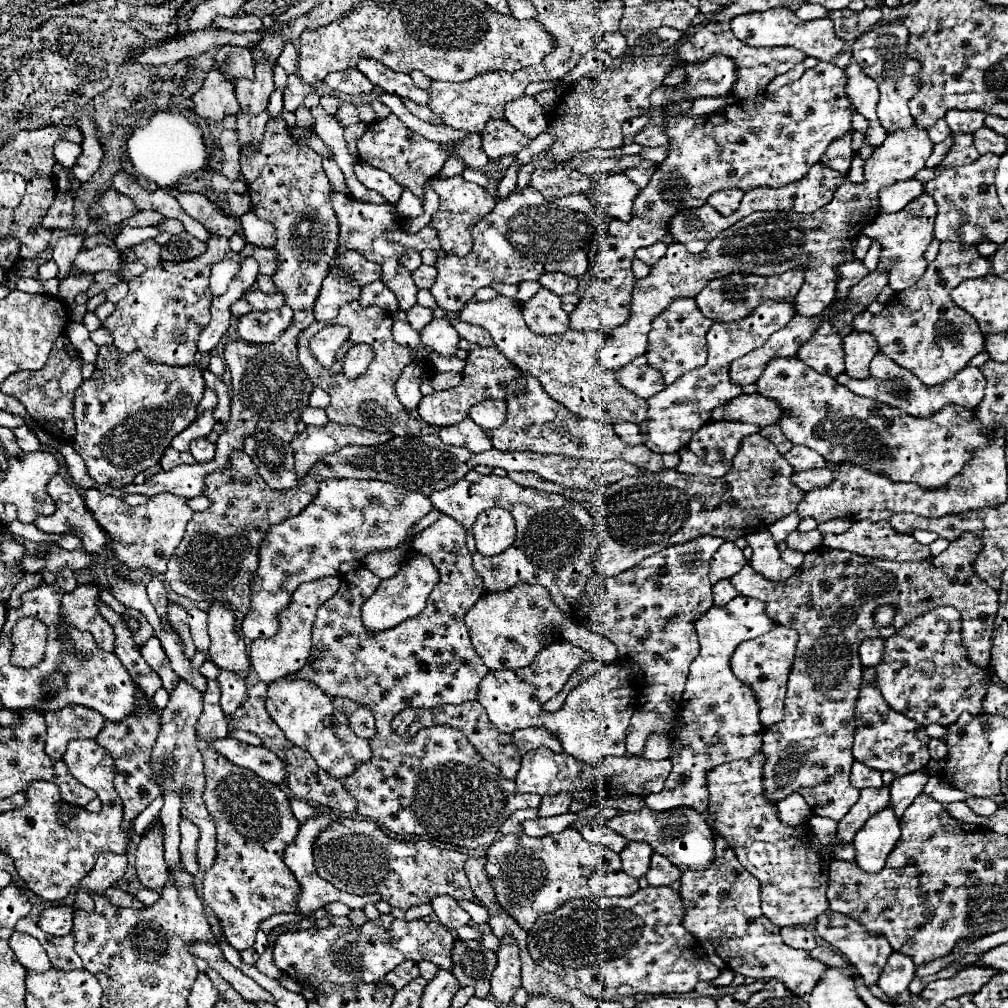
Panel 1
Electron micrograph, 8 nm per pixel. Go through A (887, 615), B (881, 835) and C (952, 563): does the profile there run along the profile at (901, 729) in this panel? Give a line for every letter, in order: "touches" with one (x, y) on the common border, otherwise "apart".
A: apart
B: apart
C: touches (854, 716)

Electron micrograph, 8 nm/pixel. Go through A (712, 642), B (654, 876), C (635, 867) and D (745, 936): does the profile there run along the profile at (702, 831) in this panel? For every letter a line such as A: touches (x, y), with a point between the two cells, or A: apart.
A: touches (675, 808)
B: touches (668, 860)
C: touches (643, 841)
D: touches (710, 863)

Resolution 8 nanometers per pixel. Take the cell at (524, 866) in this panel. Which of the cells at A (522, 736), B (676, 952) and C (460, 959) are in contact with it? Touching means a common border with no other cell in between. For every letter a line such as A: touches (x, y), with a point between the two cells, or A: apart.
A: apart
B: touches (579, 898)
C: apart

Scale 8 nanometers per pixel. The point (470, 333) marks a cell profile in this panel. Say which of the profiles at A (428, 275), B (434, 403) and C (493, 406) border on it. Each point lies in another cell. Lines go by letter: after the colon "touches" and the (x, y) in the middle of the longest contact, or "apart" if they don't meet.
A: apart
B: touches (485, 346)
C: apart

